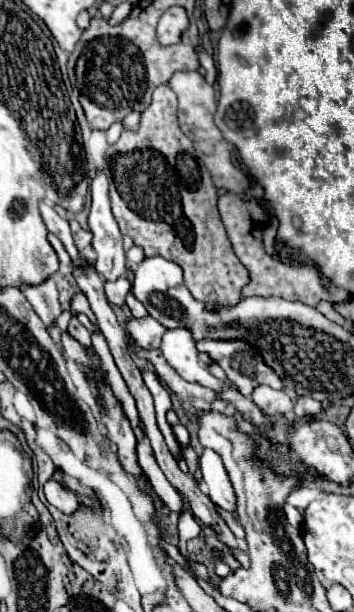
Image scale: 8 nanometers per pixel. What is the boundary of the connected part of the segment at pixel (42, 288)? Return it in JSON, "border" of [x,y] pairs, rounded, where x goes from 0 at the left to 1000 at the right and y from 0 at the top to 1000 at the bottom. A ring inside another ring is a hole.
{"border":[[[153,459],[113,462],[107,469],[62,469],[62,479],[102,508],[102,515],[119,521],[119,528],[130,534],[147,534],[164,515],[175,511],[175,502],[164,495],[164,472]]]}

